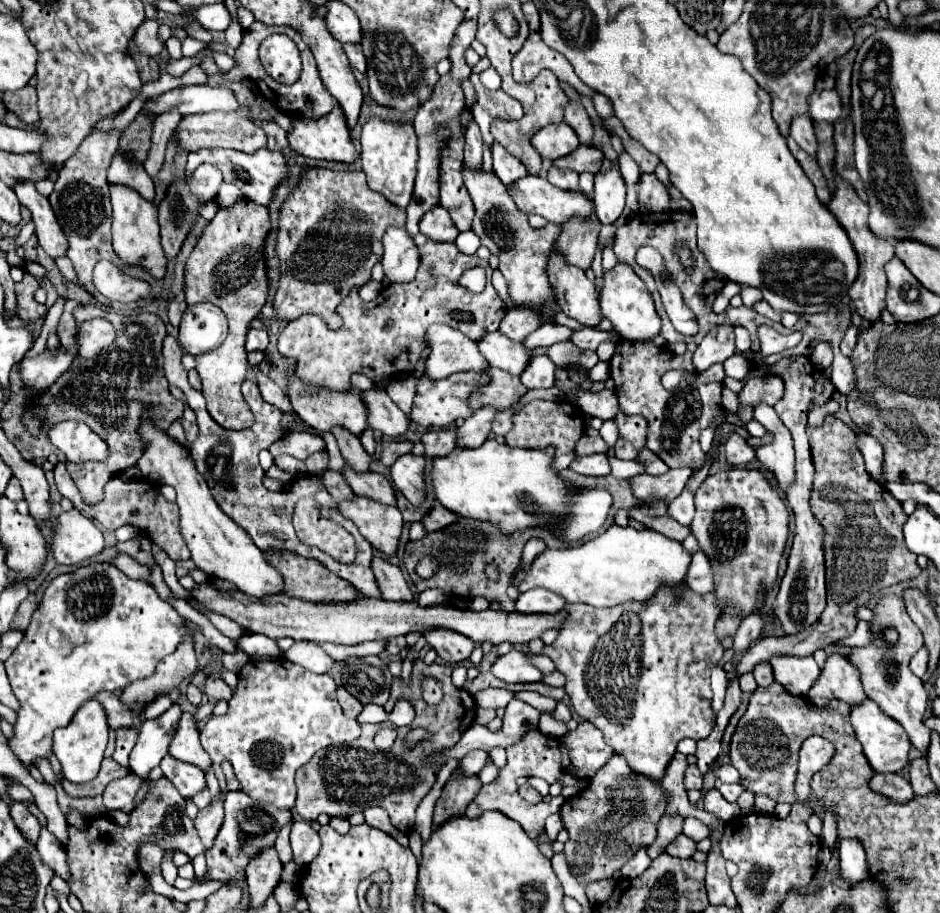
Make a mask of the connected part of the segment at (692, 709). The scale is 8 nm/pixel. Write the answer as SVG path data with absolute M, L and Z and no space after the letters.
M662 588L646 604L626 602L614 608L568 604L568 616L558 632L558 638L554 644L544 646L540 654L548 656L556 664L558 672L566 676L566 694L574 712L594 724L614 752L628 760L628 766L634 772L660 782L676 752L676 744L690 736L696 736L696 740L708 738L712 726L716 724L710 672L724 654L720 640L714 634L720 608L722 600L714 594L696 594L688 588L682 590L680 598L676 598L672 590Z

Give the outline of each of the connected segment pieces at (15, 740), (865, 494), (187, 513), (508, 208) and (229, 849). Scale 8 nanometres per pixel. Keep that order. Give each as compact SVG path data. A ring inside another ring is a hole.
M90 564L54 578L44 592L38 610L34 612L32 624L26 628L24 640L6 662L6 672L20 704L16 710L14 734L8 738L8 746L20 764L30 770L36 766L36 760L50 760L54 730L68 726L76 710L86 700L90 700L96 692L120 692L130 682L148 678L156 664L164 656L172 654L186 634L192 636L184 624L184 618L168 602L160 600L148 582L130 580L112 564Z
M826 416L824 422L816 428L806 428L808 440L810 440L810 450L812 450L812 462L816 468L814 474L814 484L812 484L812 494L810 494L810 510L814 518L826 528L824 530L824 560L826 560L826 590L828 590L828 604L822 614L822 618L810 626L808 630L794 634L794 636L770 636L762 638L756 644L752 644L742 658L736 664L736 674L742 676L746 672L752 672L756 664L760 662L770 662L774 654L780 656L810 656L818 648L826 648L828 644L848 636L856 628L856 610L860 606L866 606L870 598L880 592L886 586L898 584L902 580L912 580L916 578L922 570L916 566L916 554L912 554L906 548L902 526L906 522L906 512L902 510L902 504L888 494L888 490L878 484L864 468L864 458L860 450L856 448L856 434L838 418Z
M148 416L142 418L142 424L144 426L140 426L140 436L148 440L148 446L140 462L136 462L136 468L146 480L152 480L156 484L168 484L178 492L176 504L180 508L180 534L192 552L196 568L206 572L208 578L232 582L240 592L252 598L264 598L284 592L284 578L280 576L280 572L272 570L270 562L266 562L264 554L254 546L246 530L236 526L236 522L232 522L220 510L220 506L208 492L204 478L196 472L188 450L170 440L164 432L158 432Z
M464 168L464 184L466 190L474 202L474 222L472 230L480 236L482 244L500 258L500 272L508 280L510 298L516 306L528 304L528 306L546 306L552 302L552 290L548 286L548 274L544 274L544 262L548 262L550 248L554 240L560 234L560 226L548 224L542 230L532 230L528 224L528 218L520 208L512 202L502 182L496 178L496 174L486 174L484 170L468 170Z
M228 792L224 798L224 810L226 810L224 824L216 836L214 846L206 852L206 860L208 860L206 876L208 880L228 880L228 882L238 880L240 882L244 880L244 870L250 858L262 848L274 846L278 830L284 824L292 822L292 812L250 800L248 794L244 792Z

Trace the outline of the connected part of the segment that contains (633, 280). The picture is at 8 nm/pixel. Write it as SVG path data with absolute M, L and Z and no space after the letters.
M618 264L614 270L604 274L604 288L602 288L602 314L612 320L616 330L624 340L630 342L642 342L652 340L660 334L660 316L654 310L654 302L650 292L646 290L646 284L634 274L634 270L628 264Z

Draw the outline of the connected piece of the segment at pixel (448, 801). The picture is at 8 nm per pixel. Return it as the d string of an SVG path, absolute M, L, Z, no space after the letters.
M454 772L452 778L448 780L448 784L444 786L440 800L436 802L432 830L436 830L436 826L442 826L444 822L448 822L448 818L456 818L456 816L464 814L468 808L468 802L472 802L472 798L476 798L480 788L482 788L482 784L480 784L478 776L472 776L472 778L458 776L456 778L456 772Z

